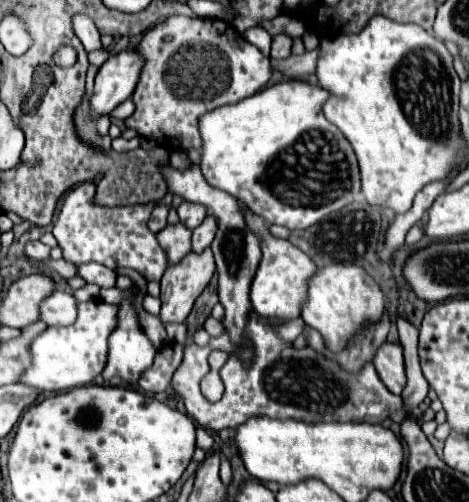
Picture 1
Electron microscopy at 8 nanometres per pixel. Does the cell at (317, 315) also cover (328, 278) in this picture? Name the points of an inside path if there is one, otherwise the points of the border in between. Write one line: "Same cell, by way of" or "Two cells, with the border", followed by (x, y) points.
Same cell, by way of (325, 294)

